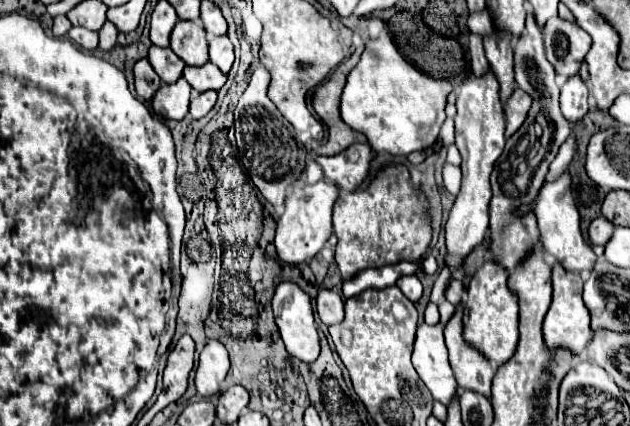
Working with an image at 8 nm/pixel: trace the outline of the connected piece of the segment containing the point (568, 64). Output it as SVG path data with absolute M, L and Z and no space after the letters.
M553 18L545 24L545 54L561 76L575 76L591 48L591 36L579 26Z

